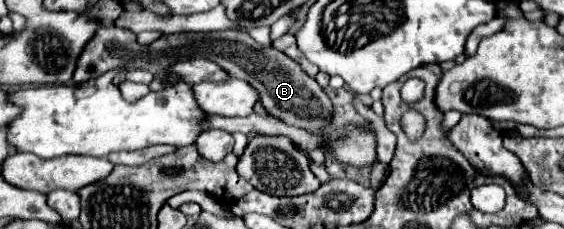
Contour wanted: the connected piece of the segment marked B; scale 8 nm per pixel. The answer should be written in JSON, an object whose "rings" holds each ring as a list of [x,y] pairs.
{"rings":[[[102,27],[96,37],[86,45],[84,53],[78,59],[76,71],[72,81],[76,85],[96,79],[112,69],[122,69],[124,73],[132,69],[144,69],[152,75],[166,73],[172,65],[178,61],[188,61],[194,57],[204,57],[210,61],[216,61],[224,71],[228,71],[232,77],[248,81],[258,95],[264,107],[274,115],[280,117],[284,123],[310,129],[312,133],[322,133],[324,127],[330,123],[332,117],[332,103],[324,89],[316,83],[316,79],[308,77],[300,65],[296,67],[296,61],[286,57],[274,47],[258,45],[250,35],[240,31],[212,31],[212,33],[172,33],[164,35],[158,41],[150,45],[140,45],[136,41],[136,35],[128,29],[120,27]]]}

